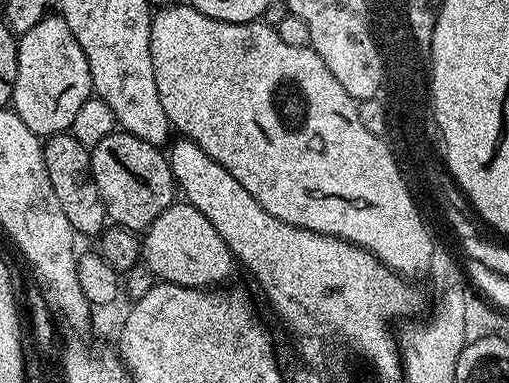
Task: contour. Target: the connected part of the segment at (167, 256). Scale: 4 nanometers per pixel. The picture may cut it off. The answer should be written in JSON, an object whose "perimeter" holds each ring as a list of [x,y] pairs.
{"perimeter":[[[186,200],[171,203],[153,224],[147,227],[141,238],[141,262],[148,266],[159,282],[172,282],[178,286],[215,288],[237,270],[237,263],[231,250],[217,236],[217,228],[197,212]]]}

